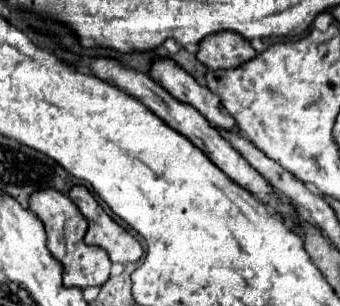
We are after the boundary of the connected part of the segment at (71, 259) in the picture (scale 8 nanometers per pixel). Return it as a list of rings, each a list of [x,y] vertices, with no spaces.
[[[43,188],[43,190],[37,190],[31,194],[29,208],[31,208],[31,212],[35,212],[41,218],[45,232],[47,232],[47,246],[49,246],[51,254],[63,264],[63,284],[65,286],[87,288],[87,286],[101,286],[107,282],[109,270],[111,270],[111,260],[103,248],[87,246],[83,242],[87,222],[85,222],[83,214],[77,210],[77,206],[67,196],[63,196],[55,188]]]

